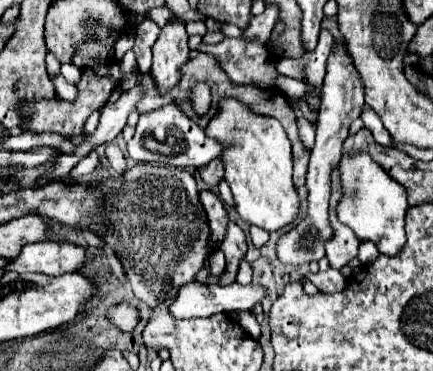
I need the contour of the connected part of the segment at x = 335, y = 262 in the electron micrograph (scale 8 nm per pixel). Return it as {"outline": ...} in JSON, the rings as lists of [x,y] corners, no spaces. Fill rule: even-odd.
{"outline":[[[333,168],[333,176],[331,176],[331,204],[329,204],[329,224],[333,228],[333,236],[331,240],[325,242],[325,258],[329,260],[331,268],[341,268],[345,266],[349,260],[353,260],[357,256],[359,250],[359,240],[357,236],[353,236],[353,230],[345,224],[341,224],[337,220],[337,200],[341,200],[341,180],[337,180],[337,168]]]}

